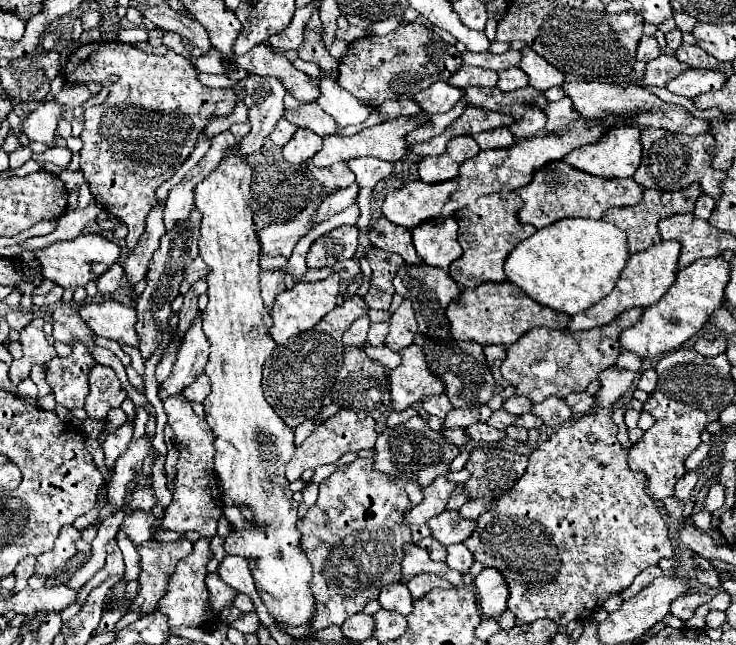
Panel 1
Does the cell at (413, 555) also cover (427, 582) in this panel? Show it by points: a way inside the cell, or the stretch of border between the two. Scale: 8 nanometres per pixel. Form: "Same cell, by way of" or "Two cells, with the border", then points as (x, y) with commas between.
Two cells, with the border (404, 581), (410, 580), (412, 577), (416, 577), (416, 575), (433, 573), (449, 581), (451, 586)

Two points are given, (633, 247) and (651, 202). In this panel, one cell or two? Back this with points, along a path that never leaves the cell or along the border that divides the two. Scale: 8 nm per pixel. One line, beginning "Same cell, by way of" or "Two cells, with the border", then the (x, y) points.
Same cell, by way of (638, 225)

